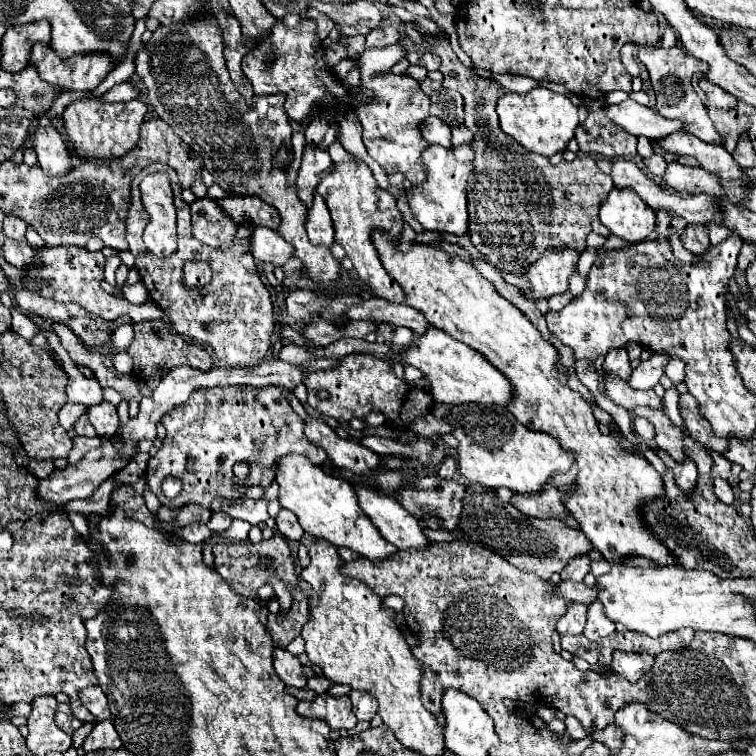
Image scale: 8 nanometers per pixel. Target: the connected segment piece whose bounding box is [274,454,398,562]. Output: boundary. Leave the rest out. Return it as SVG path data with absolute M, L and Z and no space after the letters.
M288 454L278 458L278 470L274 480L280 486L278 500L282 508L292 510L298 516L300 526L312 538L326 540L334 546L346 546L352 552L374 562L390 558L394 556L394 552L398 552L398 548L390 546L390 542L386 542L386 538L378 534L378 528L372 526L370 518L362 514L362 508L358 506L356 488L348 480L326 476L322 468L314 466L308 458L302 458L298 454Z

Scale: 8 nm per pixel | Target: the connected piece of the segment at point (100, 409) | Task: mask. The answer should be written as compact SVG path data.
M100 402L100 404L88 406L86 414L90 418L90 424L98 432L98 436L116 434L114 430L118 430L120 422L118 422L118 414L116 414L116 406L112 406L110 402Z

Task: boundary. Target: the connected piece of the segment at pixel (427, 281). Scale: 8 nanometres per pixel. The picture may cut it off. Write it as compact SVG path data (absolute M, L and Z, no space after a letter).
M382 228L372 230L372 244L382 260L382 266L386 272L404 288L406 292L406 304L424 312L428 322L452 338L468 344L470 348L478 350L484 354L500 372L504 372L506 378L512 380L514 384L514 398L506 406L524 426L530 426L530 430L542 430L544 434L550 434L556 438L562 446L574 452L576 464L578 464L578 490L570 498L566 498L566 508L572 512L572 516L578 520L582 532L588 536L588 540L602 552L606 560L620 562L622 558L632 558L632 556L642 556L658 564L678 564L674 560L674 554L662 546L662 540L646 526L642 508L646 502L654 502L658 498L664 498L664 482L662 476L640 456L640 454L630 454L618 446L618 442L612 436L604 436L598 430L598 422L592 414L592 408L584 402L584 398L570 390L568 386L562 386L556 380L556 370L554 364L558 360L556 348L546 342L540 332L530 324L530 320L506 298L502 298L486 278L482 278L472 264L464 262L462 258L450 258L446 252L430 246L430 244L418 244L412 242L410 250L402 250L402 238L394 238Z

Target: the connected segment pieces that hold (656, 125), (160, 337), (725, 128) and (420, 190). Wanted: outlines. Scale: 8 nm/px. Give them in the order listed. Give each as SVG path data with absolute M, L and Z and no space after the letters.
M584 100L584 108L588 112L594 110L606 110L606 116L622 126L628 134L640 138L646 136L650 140L664 138L676 130L680 130L684 124L680 120L666 120L648 106L642 106L634 100L624 100L620 104L606 104L602 100Z
M152 320L134 324L134 340L128 346L128 354L134 358L134 376L138 378L138 390L142 396L150 396L163 374L170 372L176 366L192 366L198 370L210 370L212 358L210 352L198 344L182 338L172 330L166 320Z
M700 78L699 86L708 96L708 102L706 102L708 116L714 122L714 128L718 130L718 134L724 138L724 150L732 154L742 134L738 112L736 112L738 100L726 94L718 84L708 82L706 78Z
M428 146L422 152L422 164L426 168L426 180L420 186L414 186L408 190L408 206L414 214L414 218L426 228L426 230L440 230L446 234L466 236L468 226L468 198L466 198L466 186L468 176L474 170L472 164L460 164L454 154L442 146Z

